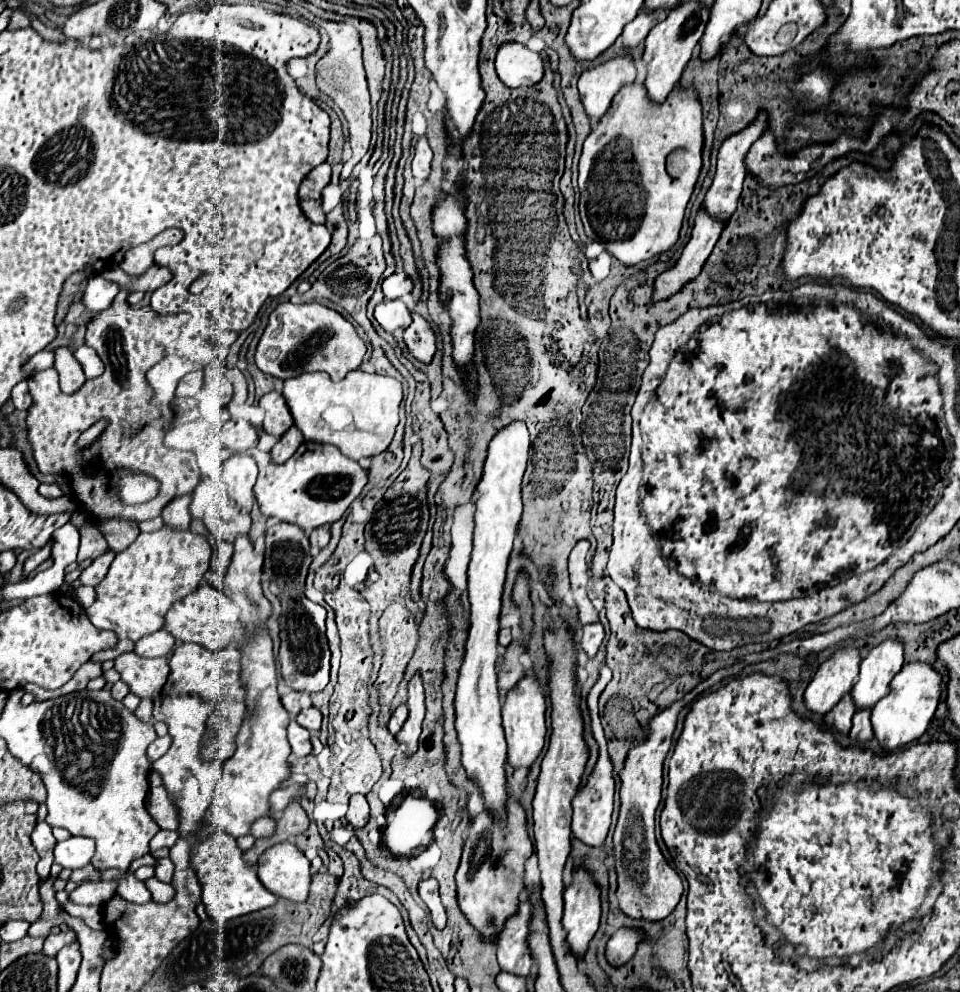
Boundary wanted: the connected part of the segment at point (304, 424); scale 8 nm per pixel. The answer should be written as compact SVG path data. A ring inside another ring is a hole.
M361 369L347 373L345 379L337 383L331 381L327 373L305 373L303 377L297 375L283 381L281 393L305 441L331 443L345 457L355 461L359 461L361 457L373 457L377 453L383 453L389 447L395 427L399 423L399 403L403 399L403 389L397 379L377 373L365 373ZM331 405L343 405L353 413L353 423L347 425L343 431L329 429L329 425L321 417L321 413Z

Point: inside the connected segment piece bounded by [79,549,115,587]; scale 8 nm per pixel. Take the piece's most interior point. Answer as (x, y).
(97, 569)

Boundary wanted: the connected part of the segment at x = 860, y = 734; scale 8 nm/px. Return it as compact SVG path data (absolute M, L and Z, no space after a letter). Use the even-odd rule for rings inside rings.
M861 711L853 715L853 727L849 731L851 741L857 743L867 743L873 739L873 729L871 729L871 721L869 721L869 713L871 711Z

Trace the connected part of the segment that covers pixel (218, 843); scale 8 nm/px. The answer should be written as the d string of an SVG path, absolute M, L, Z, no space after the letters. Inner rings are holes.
M217 833L215 837L211 837L209 841L201 841L199 845L193 847L191 853L191 865L197 871L199 883L203 887L203 905L207 909L207 913L217 921L229 921L233 917L241 917L247 913L253 913L255 909L265 909L267 905L275 903L275 895L271 891L267 891L257 873L255 867L243 861L243 851L237 847L235 837L227 835L227 833Z

